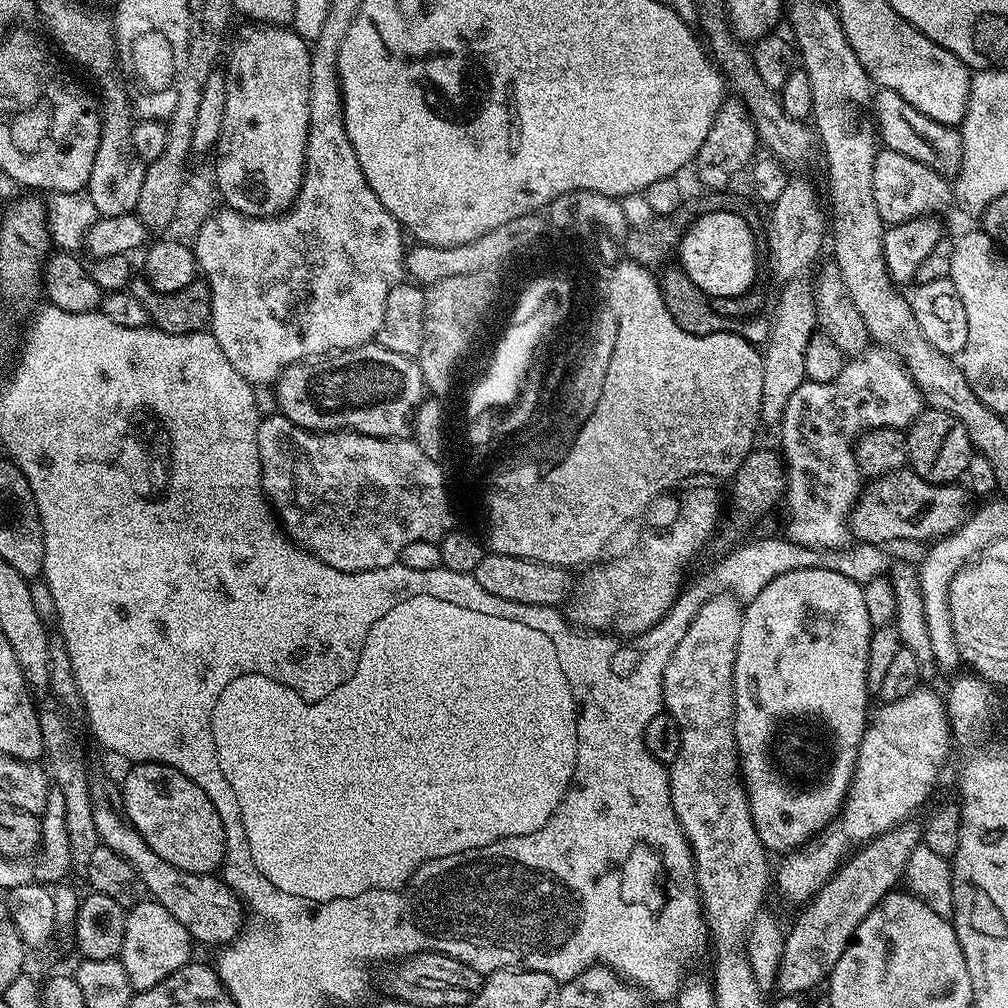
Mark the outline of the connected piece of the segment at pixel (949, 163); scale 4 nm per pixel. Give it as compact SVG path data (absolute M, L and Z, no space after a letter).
M881 87L875 89L870 111L874 117L879 143L883 147L898 154L906 154L906 158L914 158L927 168L942 170L943 175L948 178L955 177L959 172L962 142L955 127L926 118L926 114L914 110L914 106L910 106L910 102L902 98L902 94Z

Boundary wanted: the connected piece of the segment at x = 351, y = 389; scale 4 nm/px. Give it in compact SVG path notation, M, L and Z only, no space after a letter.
M377 342L362 344L346 352L329 354L311 362L292 364L275 380L276 406L279 415L309 432L361 432L367 436L404 438L409 435L417 408L426 396L419 363L411 356L403 356L384 349Z

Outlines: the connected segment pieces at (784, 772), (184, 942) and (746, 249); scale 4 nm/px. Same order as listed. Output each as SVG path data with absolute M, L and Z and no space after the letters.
M807 568L806 570L790 570L790 574L782 574L758 594L758 598L747 601L743 609L742 630L738 638L736 660L732 664L732 693L736 703L736 717L732 725L736 735L736 753L740 756L740 774L744 788L748 792L748 805L754 822L754 830L764 843L769 853L787 854L804 847L809 840L820 835L837 816L840 815L844 801L848 798L848 787L852 784L852 775L856 769L856 759L860 743L864 737L864 729L870 719L868 708L868 655L870 654L870 638L872 623L870 614L866 614L866 598L863 587L851 580L849 573L834 568Z
M151 898L141 899L127 909L126 938L122 942L122 950L118 957L126 966L126 974L130 978L133 989L143 990L150 986L158 986L162 978L174 974L182 965L193 959L192 935L166 910L166 906L156 903Z
M714 212L698 217L680 239L679 267L709 297L738 297L757 280L758 257L753 226L736 212Z

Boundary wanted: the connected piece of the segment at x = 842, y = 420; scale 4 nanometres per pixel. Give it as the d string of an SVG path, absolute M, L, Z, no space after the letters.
M868 350L849 359L842 374L838 374L834 382L808 380L798 386L798 390L790 394L790 402L786 402L784 416L780 419L778 448L787 465L786 503L788 502L788 512L792 515L788 520L786 536L787 539L807 548L832 550L843 545L840 543L844 540L844 532L846 536L846 521L862 488L862 469L856 463L854 451L856 436L867 428L907 429L922 411L922 393L912 380L908 369L891 352L875 351Z

